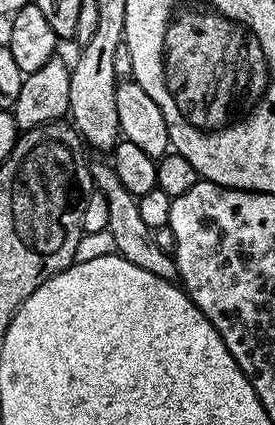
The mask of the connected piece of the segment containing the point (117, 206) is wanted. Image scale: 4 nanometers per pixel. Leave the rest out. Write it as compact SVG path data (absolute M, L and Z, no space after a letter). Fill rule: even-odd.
M90 162L89 172L93 178L94 188L103 192L107 201L105 230L109 231L115 240L116 254L131 261L131 265L139 265L139 269L147 269L147 273L155 273L155 277L163 277L170 281L176 280L177 260L170 252L159 249L159 245L155 245L154 228L149 227L147 221L143 221L143 213L139 213L139 205L137 204L138 196L127 193L127 189L123 189L123 181L119 181L112 162Z

